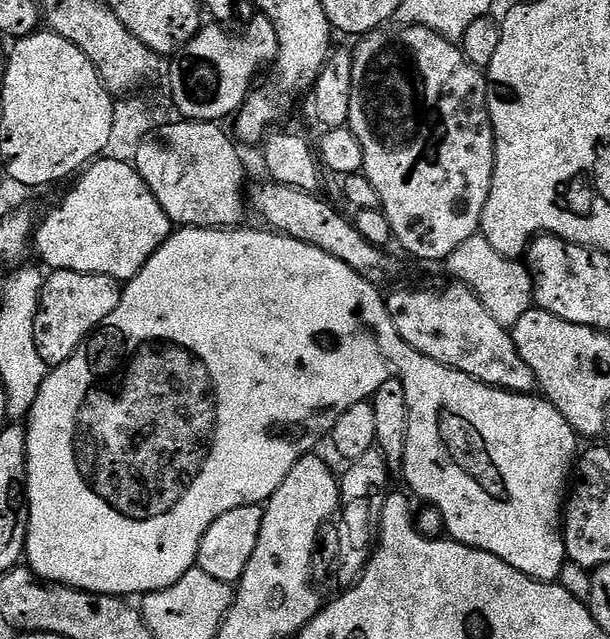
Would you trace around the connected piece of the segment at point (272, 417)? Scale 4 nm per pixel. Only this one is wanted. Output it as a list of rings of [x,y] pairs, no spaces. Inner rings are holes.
[[[236,226],[234,228],[185,228],[180,227],[178,230],[172,231],[171,237],[155,251],[153,258],[149,258],[149,262],[145,262],[142,270],[136,274],[132,280],[126,281],[125,287],[122,289],[119,297],[119,305],[117,310],[113,310],[113,314],[109,314],[109,318],[105,318],[105,322],[99,325],[74,354],[69,357],[63,364],[54,365],[48,371],[45,382],[41,386],[41,390],[37,394],[37,398],[31,407],[31,413],[27,416],[25,427],[27,430],[27,509],[29,510],[29,522],[27,523],[27,550],[25,553],[26,567],[30,568],[40,580],[50,582],[52,584],[64,584],[66,588],[77,588],[81,592],[96,592],[98,596],[118,596],[120,598],[143,598],[151,592],[159,592],[167,587],[173,586],[186,574],[191,568],[196,567],[199,558],[199,543],[205,534],[205,530],[209,530],[209,526],[213,526],[213,522],[217,522],[217,518],[221,518],[221,514],[229,514],[229,510],[237,510],[246,504],[262,505],[272,494],[281,486],[281,482],[285,482],[285,478],[289,474],[289,470],[293,470],[293,466],[299,457],[314,453],[315,448],[319,444],[319,439],[326,437],[330,433],[331,428],[337,422],[337,418],[341,418],[341,414],[345,414],[345,410],[354,404],[361,404],[370,401],[381,386],[385,386],[385,382],[390,380],[400,380],[405,386],[405,402],[409,409],[409,416],[412,421],[420,420],[423,424],[443,424],[443,428],[423,428],[419,432],[419,461],[416,464],[410,462],[402,465],[401,471],[407,479],[407,484],[424,500],[427,504],[432,504],[439,511],[439,516],[443,519],[443,524],[447,527],[446,535],[450,539],[456,540],[459,544],[464,544],[470,548],[477,550],[485,550],[489,554],[493,554],[497,558],[501,558],[505,562],[509,562],[509,566],[513,566],[513,570],[521,570],[521,574],[525,574],[531,580],[542,580],[544,582],[558,581],[563,565],[568,563],[567,547],[563,541],[563,509],[565,507],[565,493],[569,488],[569,477],[573,472],[573,465],[577,459],[577,453],[580,451],[580,437],[569,426],[569,422],[565,422],[565,418],[557,409],[547,401],[546,398],[540,398],[535,394],[524,394],[521,392],[507,392],[503,388],[491,388],[487,384],[482,384],[479,380],[469,378],[469,374],[461,374],[457,370],[453,370],[449,366],[441,366],[437,362],[433,362],[433,358],[425,358],[425,354],[421,354],[417,350],[413,350],[413,346],[409,346],[401,338],[401,334],[397,334],[397,330],[393,326],[393,318],[389,318],[389,310],[384,293],[379,293],[380,289],[371,281],[365,279],[361,274],[357,274],[357,270],[353,270],[349,266],[345,266],[345,262],[341,262],[337,258],[333,258],[333,254],[325,254],[325,250],[317,250],[317,246],[309,246],[305,242],[297,242],[297,238],[289,238],[282,236],[279,232],[272,232],[259,228],[247,228],[248,226]],[[287,436],[295,436],[295,444]]]

